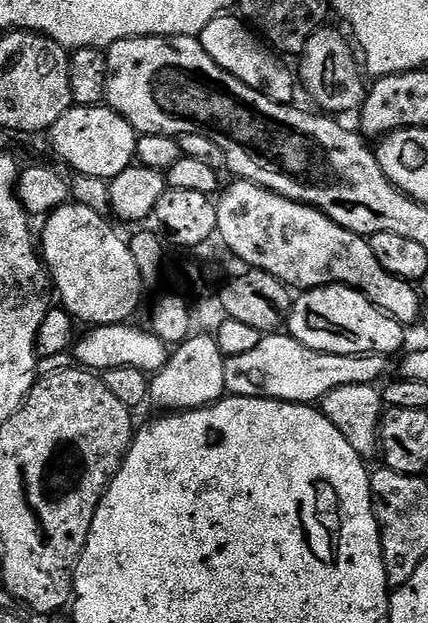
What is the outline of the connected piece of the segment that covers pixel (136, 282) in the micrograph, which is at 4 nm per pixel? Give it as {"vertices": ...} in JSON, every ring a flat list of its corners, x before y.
{"vertices":[[68,203,62,205,59,209,55,210,54,213,50,214,42,222,43,225,43,241,41,237,41,257,45,262,45,268,49,274,50,280,53,282,53,289,59,292,62,308,66,309,72,317,75,318,76,322,82,323,83,321,87,324,87,327,94,327,97,325,121,325,132,320,131,316,139,309,139,304,143,301,143,288,145,288,145,282,141,271,137,267,137,259,133,259,133,251,131,250,128,238,122,237,113,226,107,222,108,218,102,213,97,211,89,211,89,207,84,205,76,205,74,203]]}

